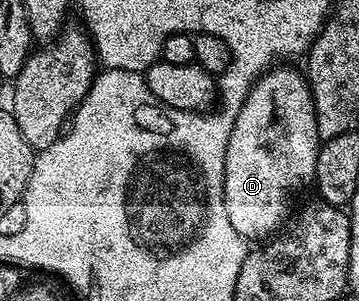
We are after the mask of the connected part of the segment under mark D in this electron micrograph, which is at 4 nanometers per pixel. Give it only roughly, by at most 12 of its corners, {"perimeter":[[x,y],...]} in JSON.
{"perimeter":[[299,69],[255,82],[228,138],[224,206],[250,242],[314,179],[314,99]]}

